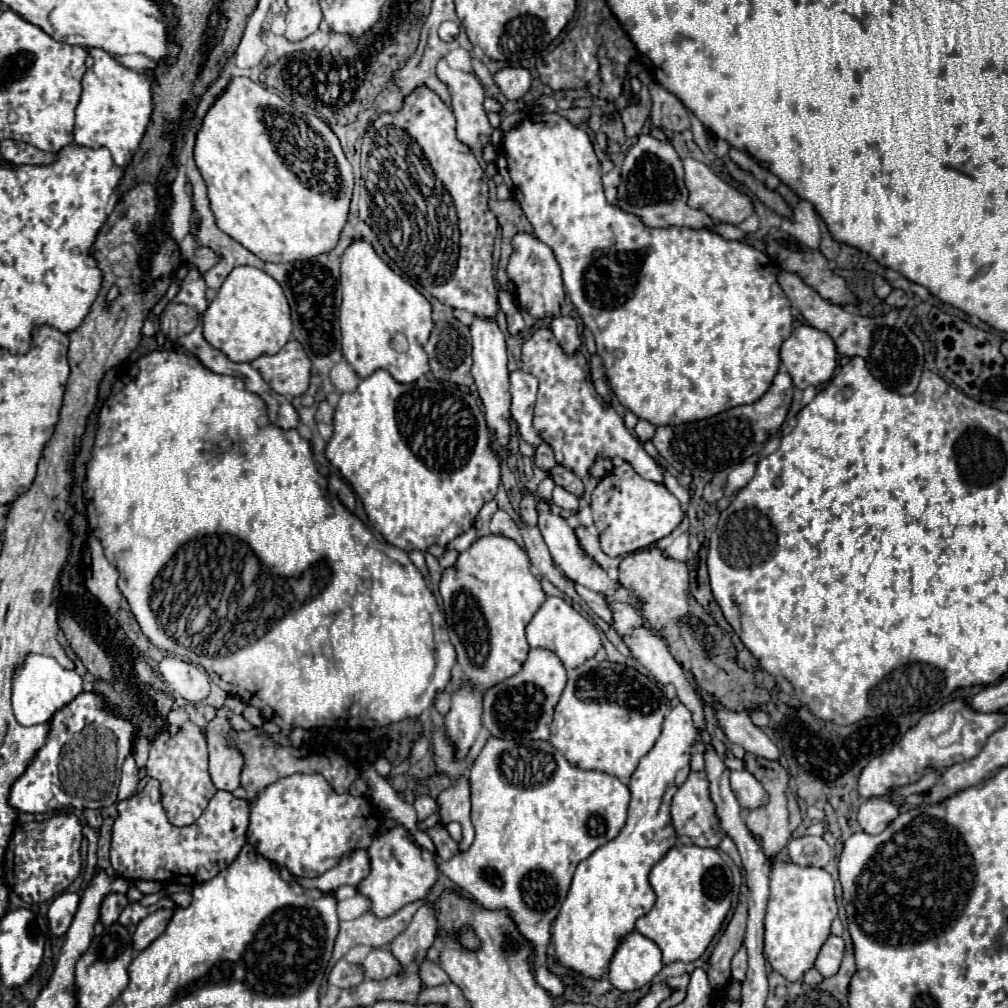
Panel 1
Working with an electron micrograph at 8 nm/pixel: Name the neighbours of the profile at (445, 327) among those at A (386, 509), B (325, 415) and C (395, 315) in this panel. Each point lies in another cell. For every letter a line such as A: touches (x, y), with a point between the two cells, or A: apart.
A: touches (449, 382)
B: apart
C: touches (424, 349)

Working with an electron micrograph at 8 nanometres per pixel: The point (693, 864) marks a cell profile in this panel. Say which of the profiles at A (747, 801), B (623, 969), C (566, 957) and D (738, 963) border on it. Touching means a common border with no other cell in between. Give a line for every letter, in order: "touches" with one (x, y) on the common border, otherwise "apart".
A: apart
B: touches (654, 942)
C: touches (651, 886)
D: apart

